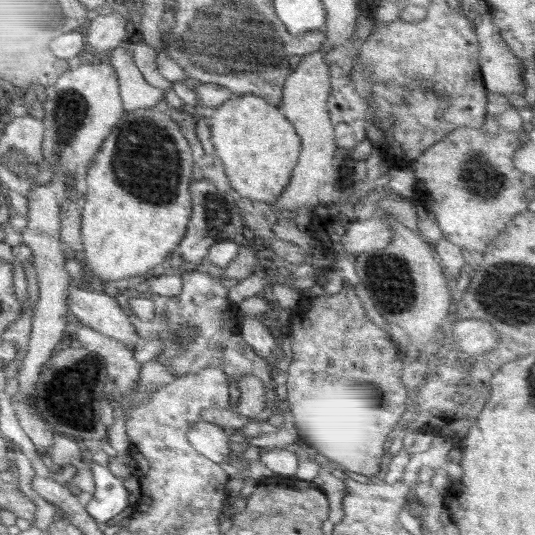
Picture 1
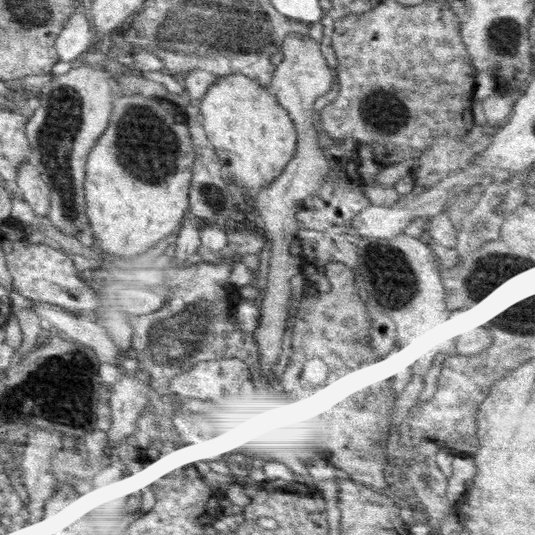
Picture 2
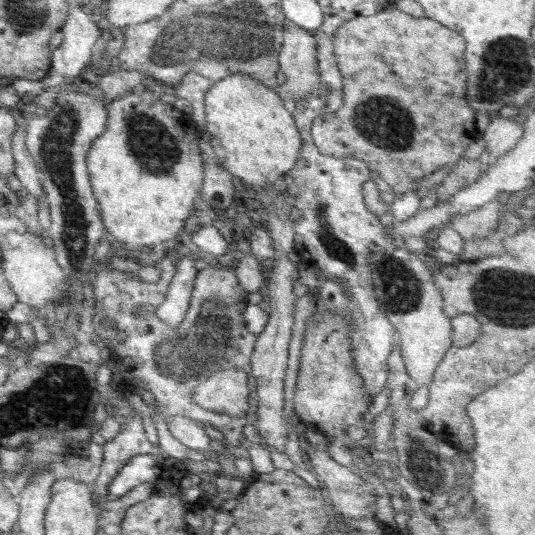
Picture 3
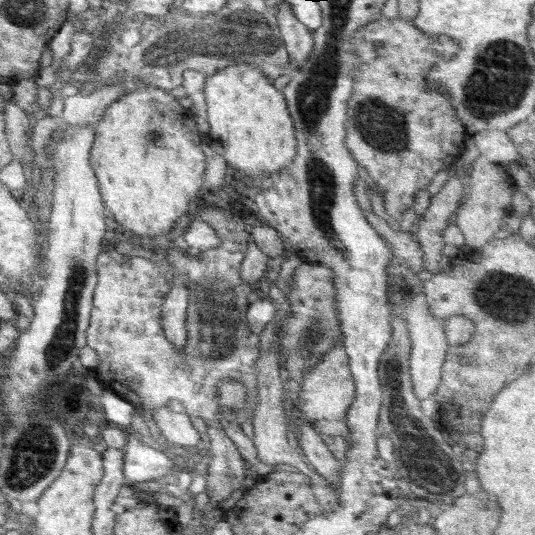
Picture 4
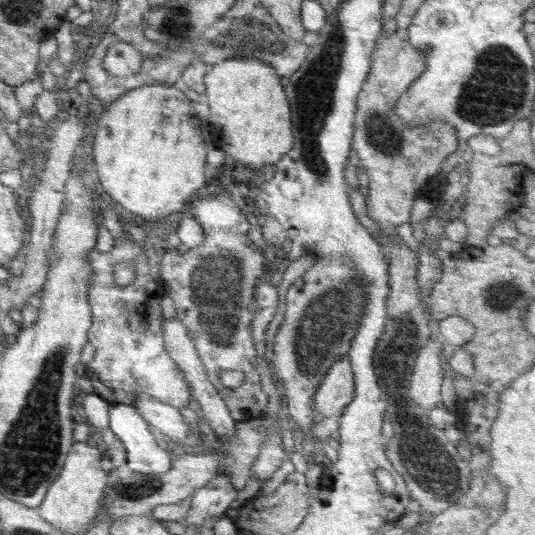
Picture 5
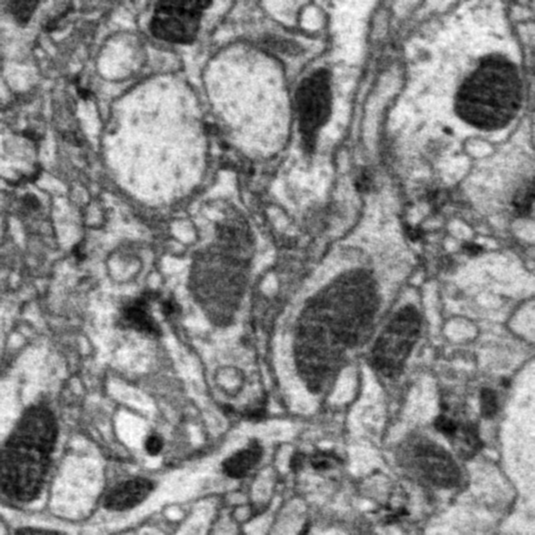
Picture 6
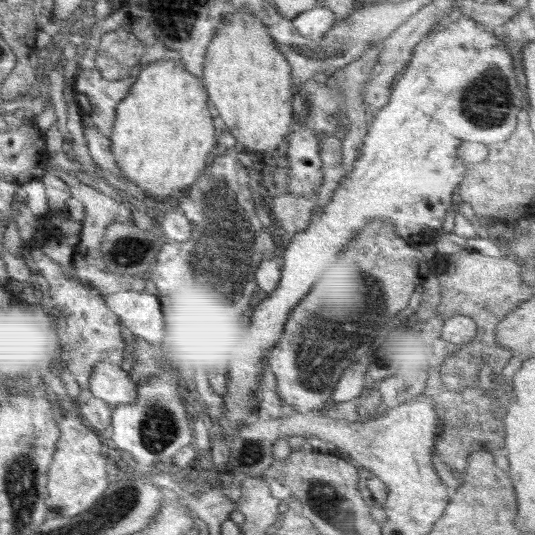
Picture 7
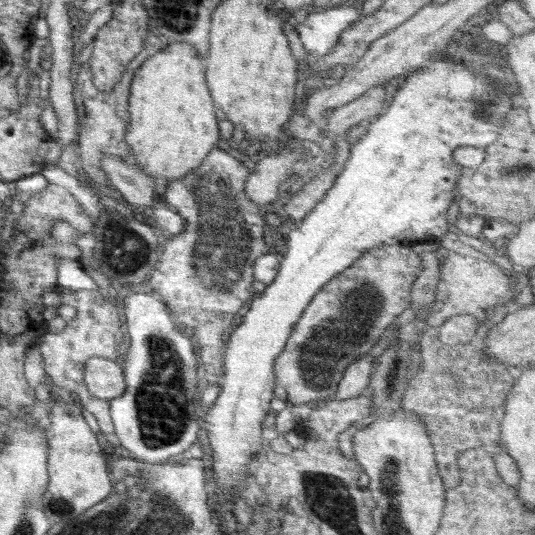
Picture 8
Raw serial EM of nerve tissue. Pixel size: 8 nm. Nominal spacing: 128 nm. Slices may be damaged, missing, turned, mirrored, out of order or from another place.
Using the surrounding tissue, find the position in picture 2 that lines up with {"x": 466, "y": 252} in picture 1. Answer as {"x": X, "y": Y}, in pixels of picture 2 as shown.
{"x": 459, "y": 239}

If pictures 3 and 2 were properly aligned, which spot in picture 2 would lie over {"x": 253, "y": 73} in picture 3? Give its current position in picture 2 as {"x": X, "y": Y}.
{"x": 248, "y": 63}

